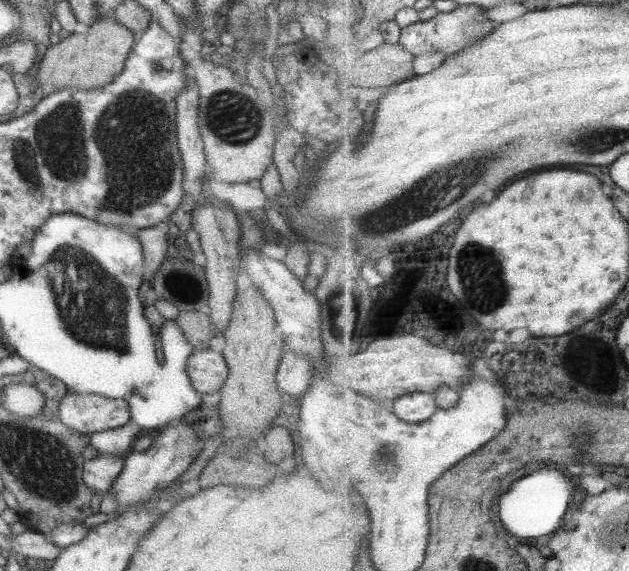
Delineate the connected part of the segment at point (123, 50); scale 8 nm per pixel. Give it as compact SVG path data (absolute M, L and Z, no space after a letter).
M113 16L102 17L89 25L86 33L71 33L66 39L50 45L39 62L34 79L43 88L50 83L53 90L62 87L83 90L103 87L121 73L135 37L137 35L117 23Z

